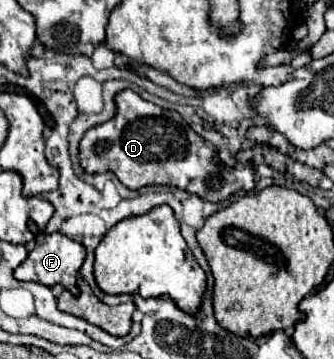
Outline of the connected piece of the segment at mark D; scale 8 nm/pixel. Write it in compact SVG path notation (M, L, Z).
M131 89L121 91L115 101L117 115L111 121L89 129L81 139L81 165L87 173L113 171L129 189L141 189L145 185L173 185L211 203L221 203L235 191L251 191L255 187L255 169L251 163L237 167L223 165L217 151L189 125L175 123L171 127L161 127L167 129L167 135L153 133L155 125L165 125L157 119L179 115L141 99Z

